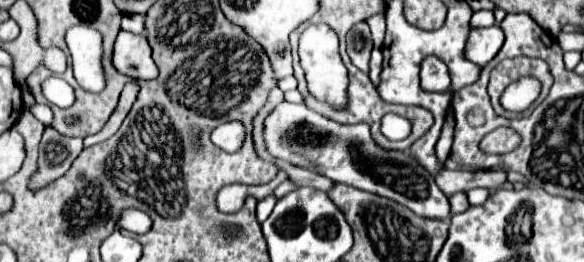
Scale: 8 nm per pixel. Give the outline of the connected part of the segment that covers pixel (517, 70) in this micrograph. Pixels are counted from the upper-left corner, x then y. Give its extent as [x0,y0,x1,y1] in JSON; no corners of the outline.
[487,56,553,119]

